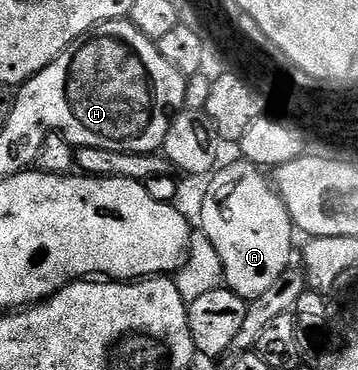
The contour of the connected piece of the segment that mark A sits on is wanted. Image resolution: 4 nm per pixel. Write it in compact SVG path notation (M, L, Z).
M238 161L232 166L225 167L223 171L220 169L210 179L212 182L207 186L203 207L199 210L199 222L203 225L202 237L209 239L213 248L217 248L217 256L221 256L226 289L232 290L245 300L250 300L261 296L261 292L269 289L277 281L277 276L281 276L281 272L285 272L292 265L291 253L295 250L297 231L291 219L291 213L285 208L282 198L275 191L268 175L266 178L263 175L266 173L252 162Z

